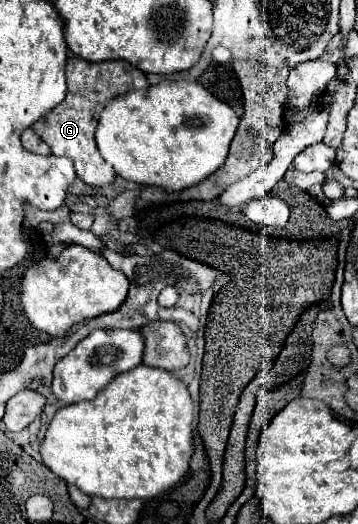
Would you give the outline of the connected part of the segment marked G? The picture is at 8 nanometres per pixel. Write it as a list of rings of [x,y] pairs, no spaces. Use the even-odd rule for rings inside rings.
[[[69,57],[65,67],[67,77],[67,97],[59,103],[45,119],[33,125],[35,133],[51,147],[53,155],[69,157],[75,165],[77,177],[93,187],[107,187],[115,181],[115,171],[111,165],[103,161],[97,151],[95,143],[95,129],[101,109],[105,109],[107,101],[125,95],[129,91],[141,91],[149,87],[149,81],[143,71],[135,69],[125,61],[103,61],[103,63],[89,63],[81,57]]]

